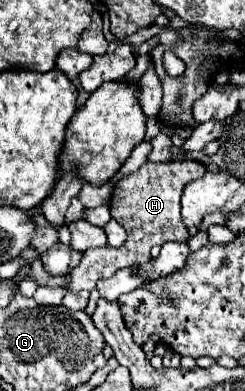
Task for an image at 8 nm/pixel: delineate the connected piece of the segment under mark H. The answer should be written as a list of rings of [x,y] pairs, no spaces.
[[[194,160],[162,162],[162,164],[146,162],[144,166],[138,168],[138,172],[122,178],[112,192],[110,212],[112,212],[112,218],[120,226],[124,226],[128,238],[120,248],[104,246],[104,248],[90,248],[88,252],[84,252],[80,266],[76,266],[70,272],[72,282],[68,286],[68,292],[74,292],[74,294],[80,290],[92,292],[98,280],[112,276],[116,270],[148,262],[152,258],[150,256],[152,246],[188,240],[190,234],[180,218],[180,196],[182,196],[184,186],[192,180],[202,178],[204,172],[206,172],[204,164],[194,162]]]

